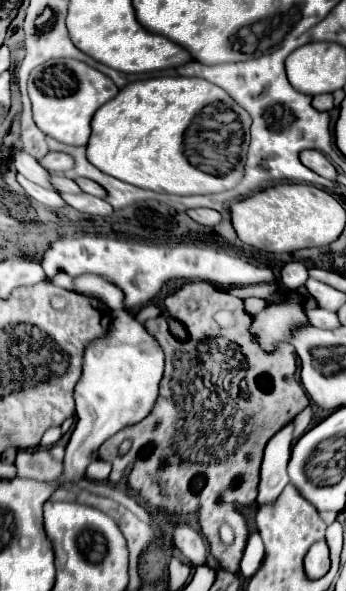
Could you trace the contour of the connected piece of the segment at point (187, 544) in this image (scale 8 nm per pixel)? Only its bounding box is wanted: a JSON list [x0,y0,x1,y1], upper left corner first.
[173,524,207,566]

